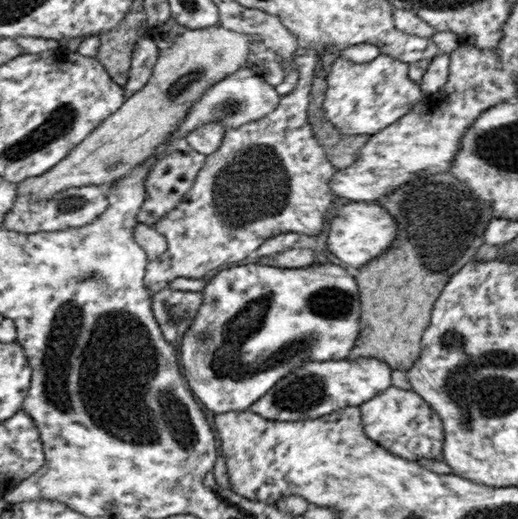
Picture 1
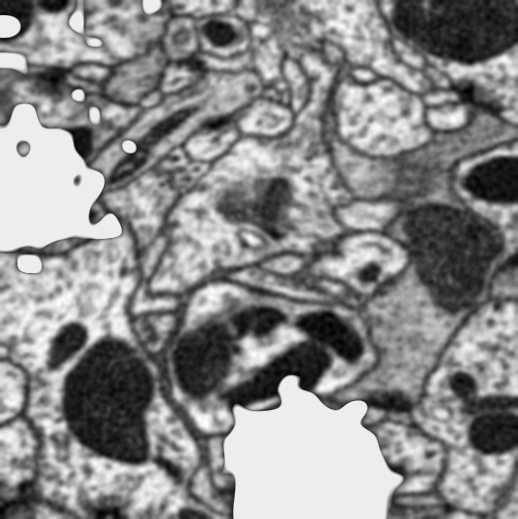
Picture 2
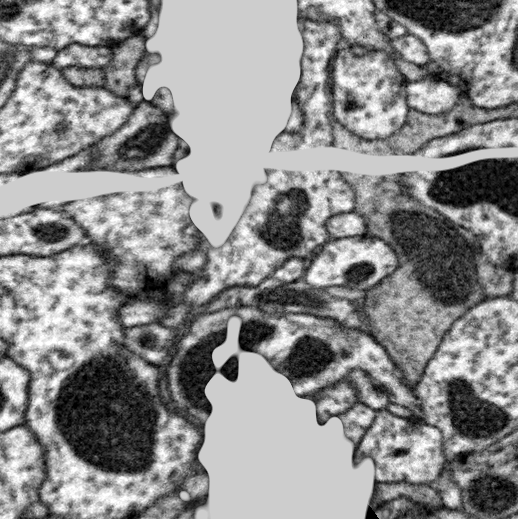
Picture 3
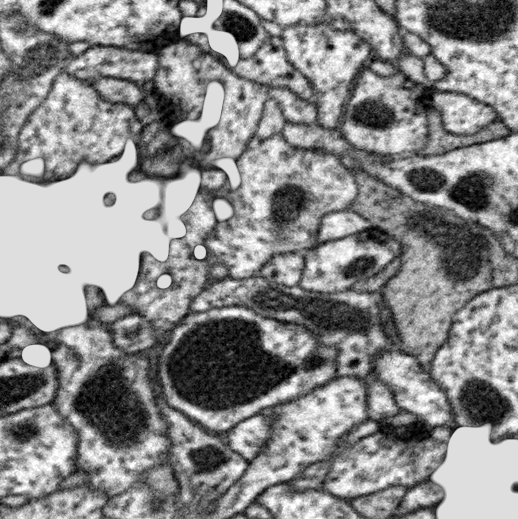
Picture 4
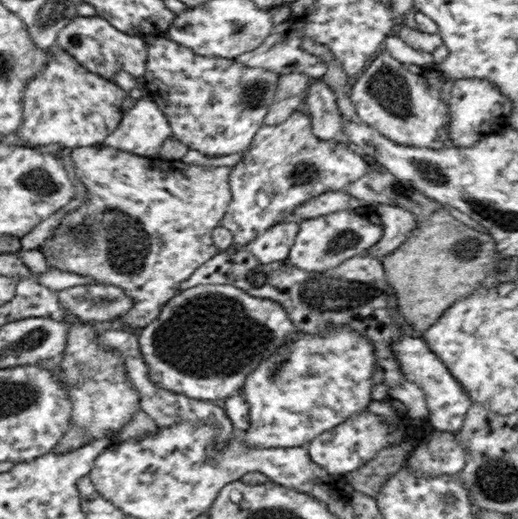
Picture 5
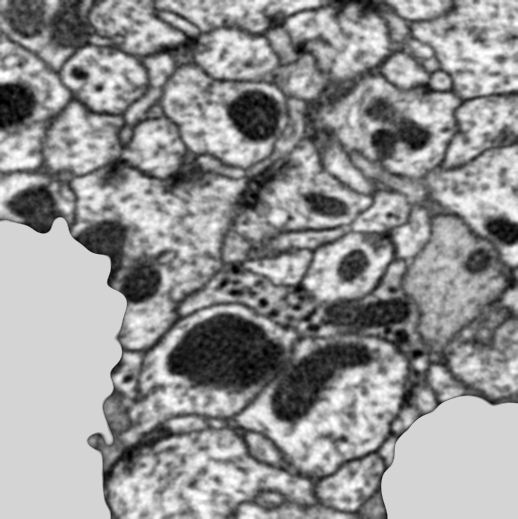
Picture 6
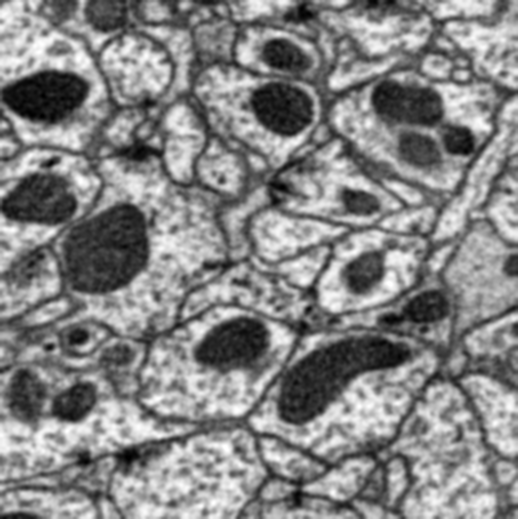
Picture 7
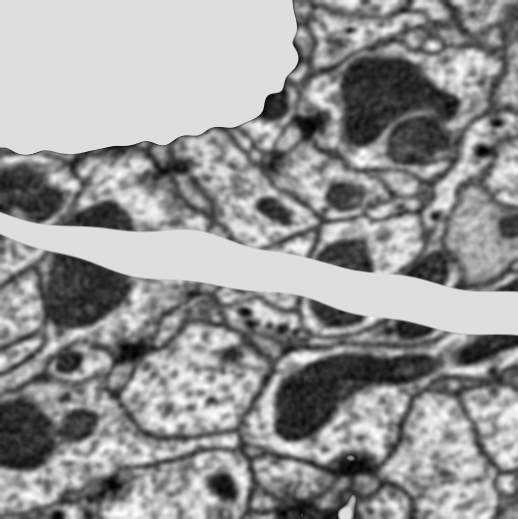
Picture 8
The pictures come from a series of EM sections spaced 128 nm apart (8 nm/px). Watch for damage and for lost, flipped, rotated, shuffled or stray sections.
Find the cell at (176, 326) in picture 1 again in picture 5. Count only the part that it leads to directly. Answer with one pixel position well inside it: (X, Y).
(102, 304)

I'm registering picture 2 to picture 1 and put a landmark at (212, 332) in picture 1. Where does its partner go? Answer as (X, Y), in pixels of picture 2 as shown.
(201, 354)

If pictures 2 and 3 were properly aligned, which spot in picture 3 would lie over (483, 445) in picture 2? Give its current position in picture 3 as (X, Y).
(465, 439)

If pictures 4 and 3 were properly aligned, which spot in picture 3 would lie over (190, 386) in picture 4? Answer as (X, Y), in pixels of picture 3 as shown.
(193, 393)

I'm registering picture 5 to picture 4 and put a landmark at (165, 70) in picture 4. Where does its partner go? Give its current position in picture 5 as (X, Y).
(150, 59)

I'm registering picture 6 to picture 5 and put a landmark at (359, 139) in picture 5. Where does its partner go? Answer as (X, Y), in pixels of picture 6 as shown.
(358, 170)

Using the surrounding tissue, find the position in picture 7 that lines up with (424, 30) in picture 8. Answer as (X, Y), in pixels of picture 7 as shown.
(450, 56)

